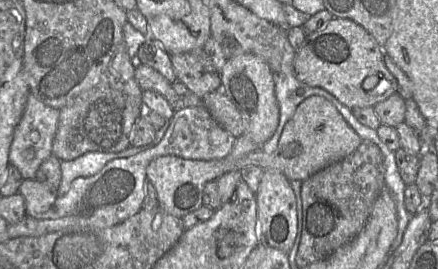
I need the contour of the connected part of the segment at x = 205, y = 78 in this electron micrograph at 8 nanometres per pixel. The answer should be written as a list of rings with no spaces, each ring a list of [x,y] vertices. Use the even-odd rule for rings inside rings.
[[[203,48],[170,56],[175,75],[199,98],[221,89],[219,72]]]

